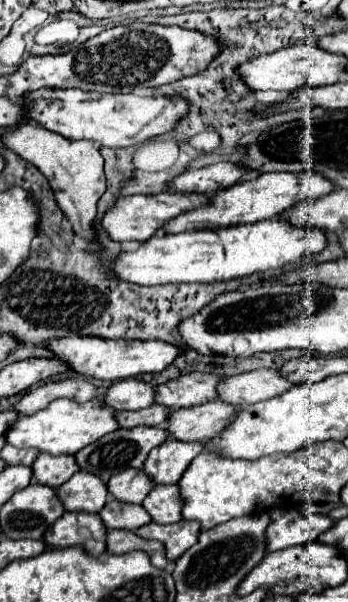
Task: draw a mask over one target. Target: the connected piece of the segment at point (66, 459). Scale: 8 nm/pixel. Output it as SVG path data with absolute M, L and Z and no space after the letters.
M40 454L32 464L32 478L38 484L58 488L66 480L70 480L72 474L76 474L76 462L74 456L44 456Z

